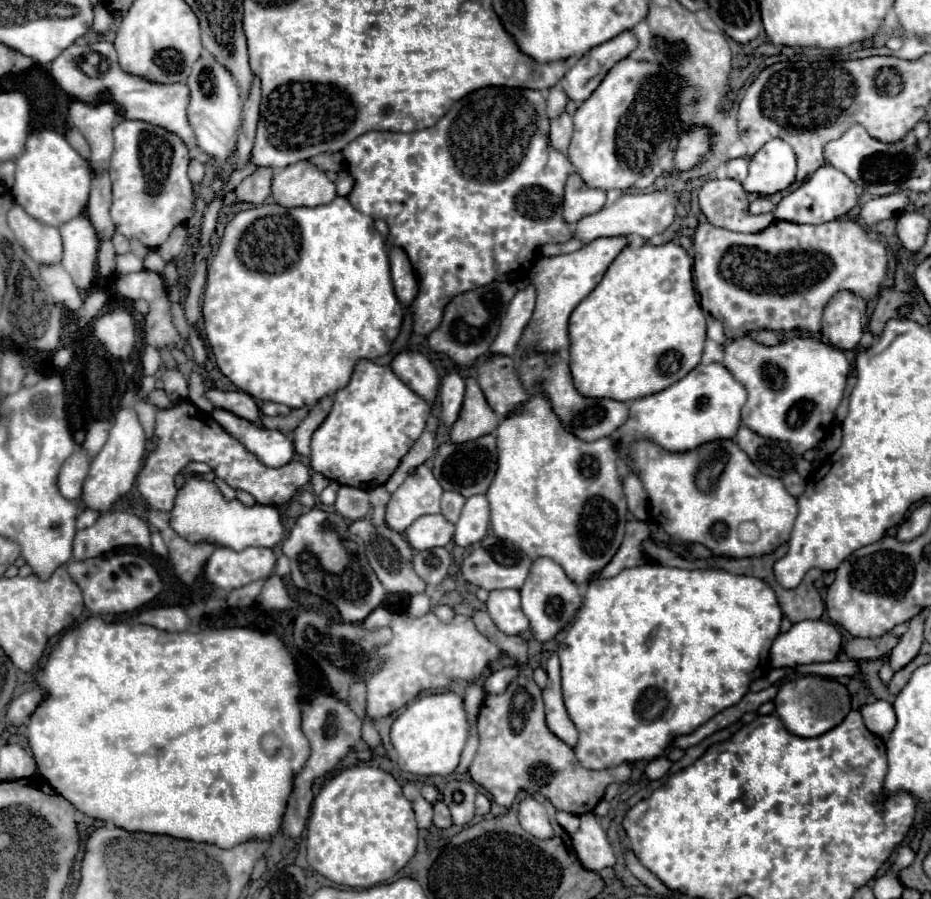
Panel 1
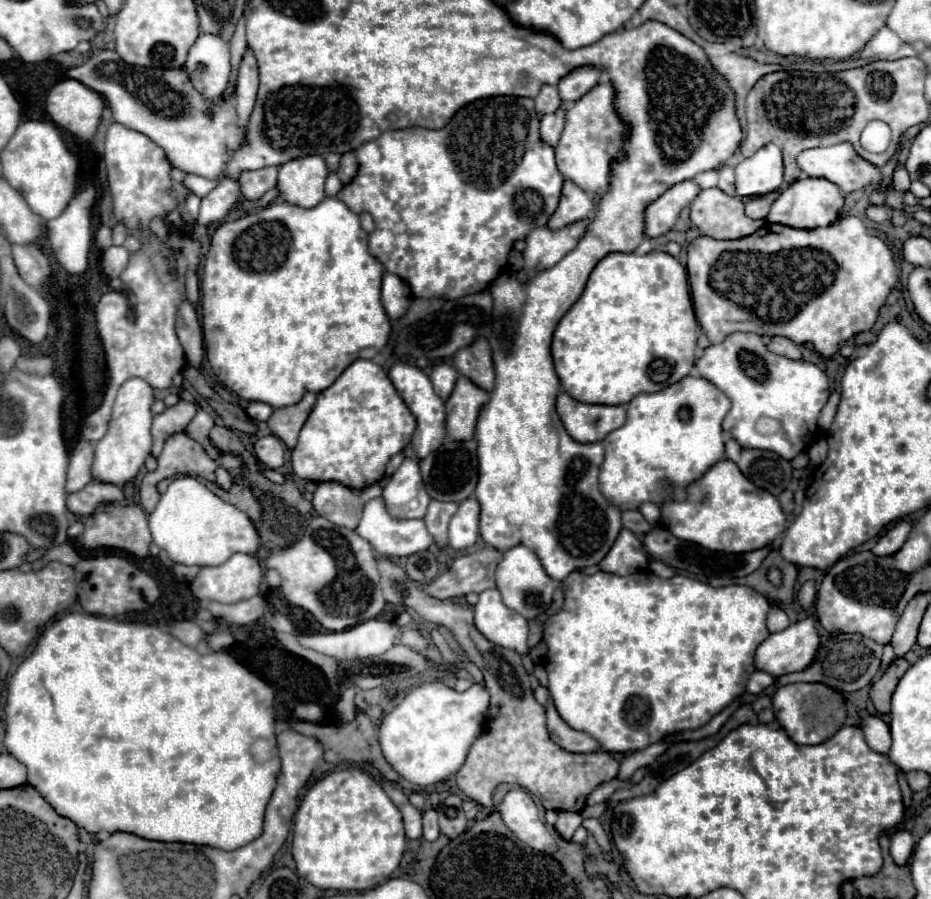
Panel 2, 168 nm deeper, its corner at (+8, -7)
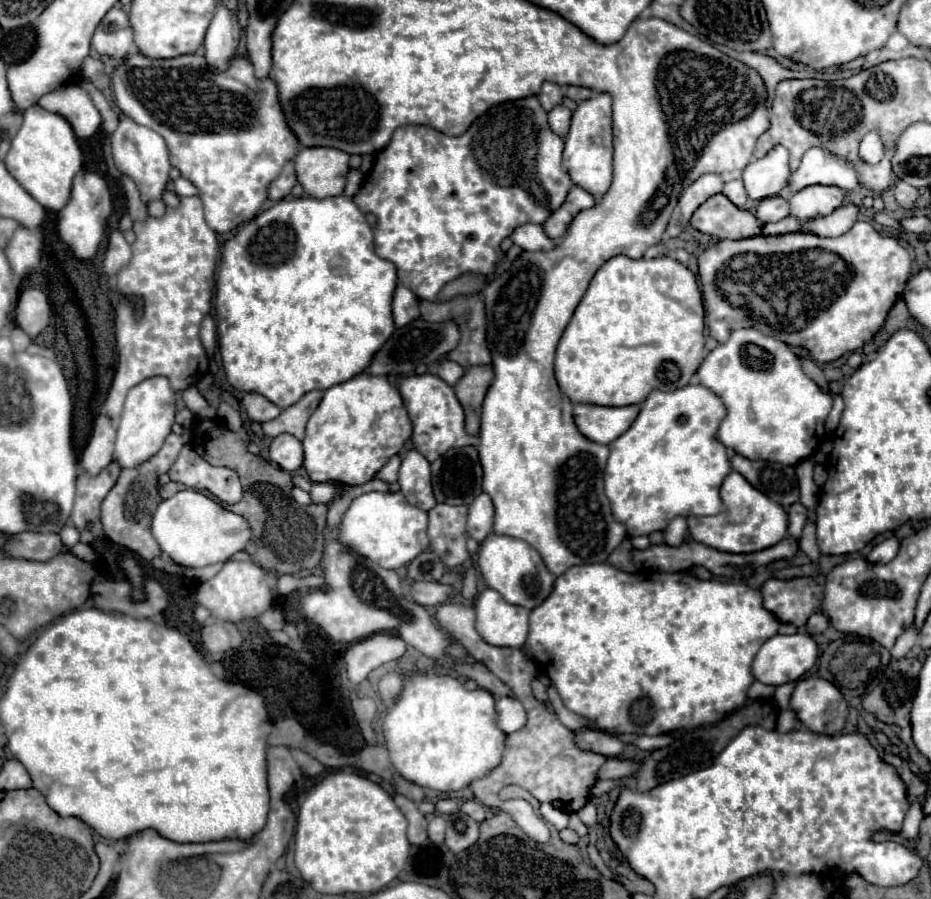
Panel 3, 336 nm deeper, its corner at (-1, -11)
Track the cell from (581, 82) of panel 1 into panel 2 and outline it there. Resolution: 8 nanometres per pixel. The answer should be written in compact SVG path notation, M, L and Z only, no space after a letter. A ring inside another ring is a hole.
M580 66L574 68L570 74L566 74L560 82L558 82L558 92L560 98L564 102L576 102L580 100L586 92L590 92L602 76L602 68L598 66Z

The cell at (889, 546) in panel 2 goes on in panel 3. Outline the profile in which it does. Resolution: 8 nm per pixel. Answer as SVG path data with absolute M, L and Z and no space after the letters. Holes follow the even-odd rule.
M887 538L883 542L879 542L867 556L869 564L887 564L891 562L891 558L895 558L895 554L899 552L899 540L897 538Z

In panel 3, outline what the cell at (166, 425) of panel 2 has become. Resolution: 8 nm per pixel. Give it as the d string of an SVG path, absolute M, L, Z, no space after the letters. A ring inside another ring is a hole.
M185 428L183 436L177 436L171 432L167 436L163 448L155 456L151 456L149 460L145 460L143 464L139 464L135 468L121 470L117 484L111 488L111 492L107 494L107 498L101 504L101 522L103 522L105 536L111 538L115 544L121 544L121 546L129 548L131 552L139 554L143 560L151 560L157 556L157 542L151 534L151 516L153 516L157 504L161 502L159 476L169 472L171 464L177 460L179 450L189 440L191 440L191 428ZM149 490L151 490L151 504L149 504Z

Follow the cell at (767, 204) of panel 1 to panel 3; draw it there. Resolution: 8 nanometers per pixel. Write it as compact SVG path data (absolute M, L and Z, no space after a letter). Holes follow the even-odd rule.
M771 196L771 198L761 200L761 204L757 208L757 218L759 218L761 224L779 222L787 216L789 216L789 202L779 198L779 196Z

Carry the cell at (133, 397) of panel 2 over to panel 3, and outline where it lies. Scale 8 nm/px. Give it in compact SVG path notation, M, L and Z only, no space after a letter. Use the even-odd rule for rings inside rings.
M153 376L133 386L127 394L127 400L121 412L113 460L121 468L135 468L139 466L139 462L145 462L147 458L151 458L151 454L157 454L159 448L163 446L165 436L171 432L171 426L175 422L175 412L177 412L175 392L169 386L169 380L165 376Z

